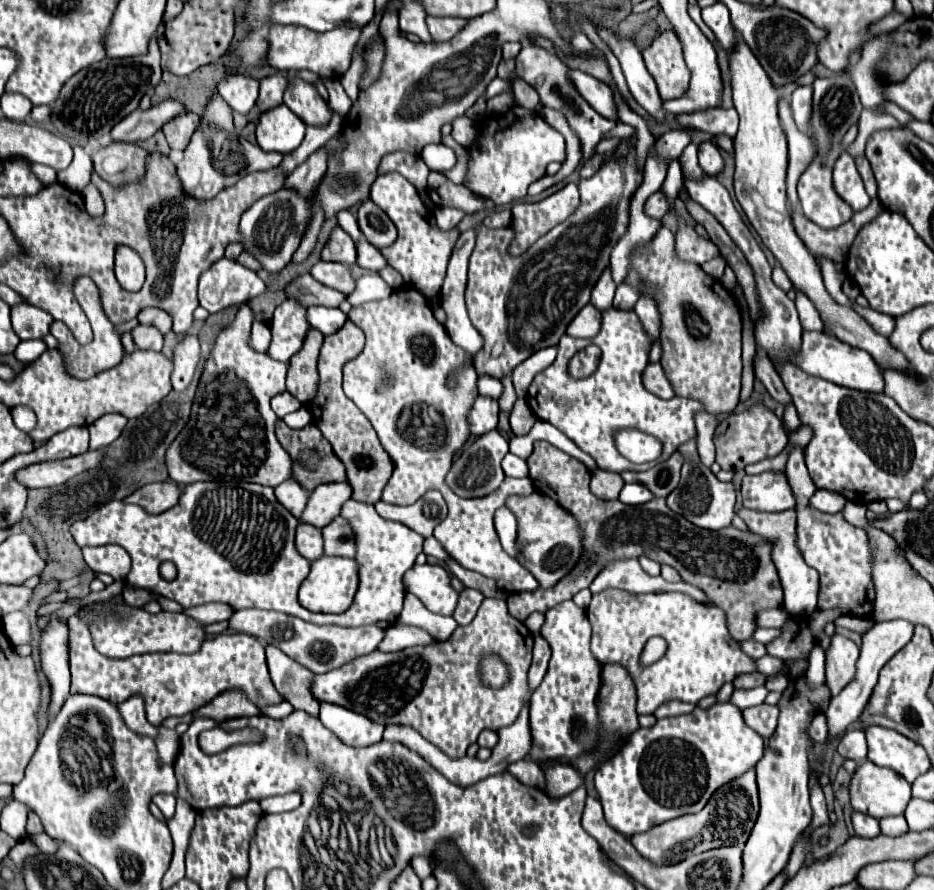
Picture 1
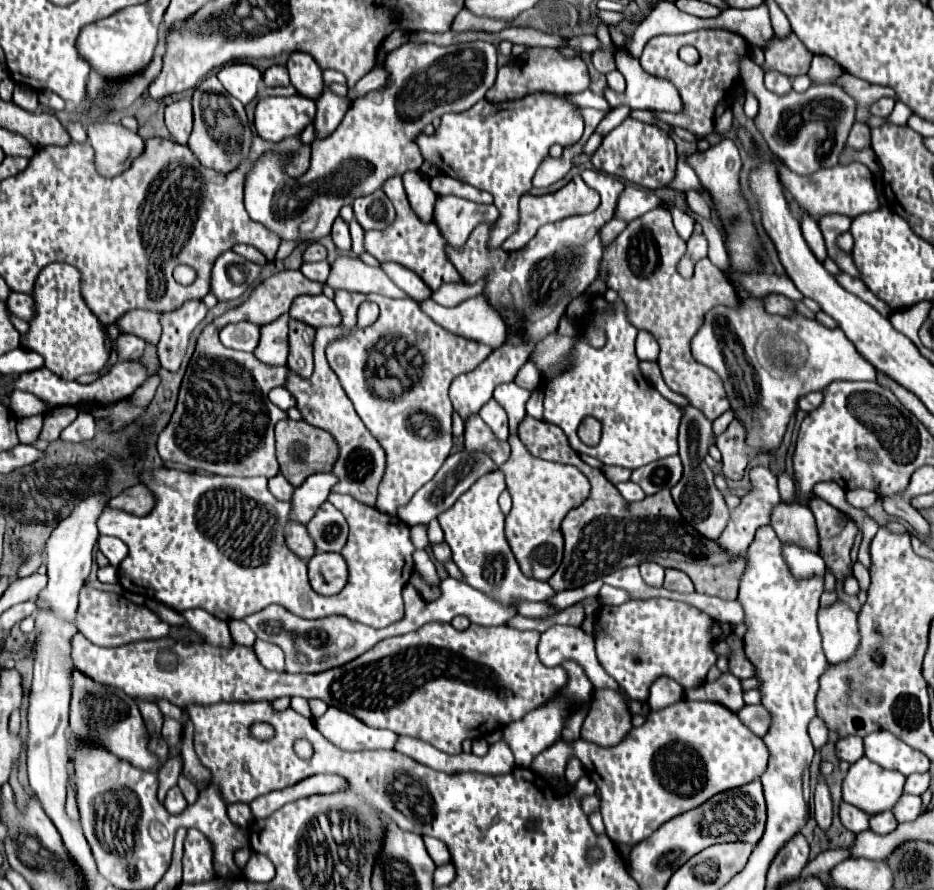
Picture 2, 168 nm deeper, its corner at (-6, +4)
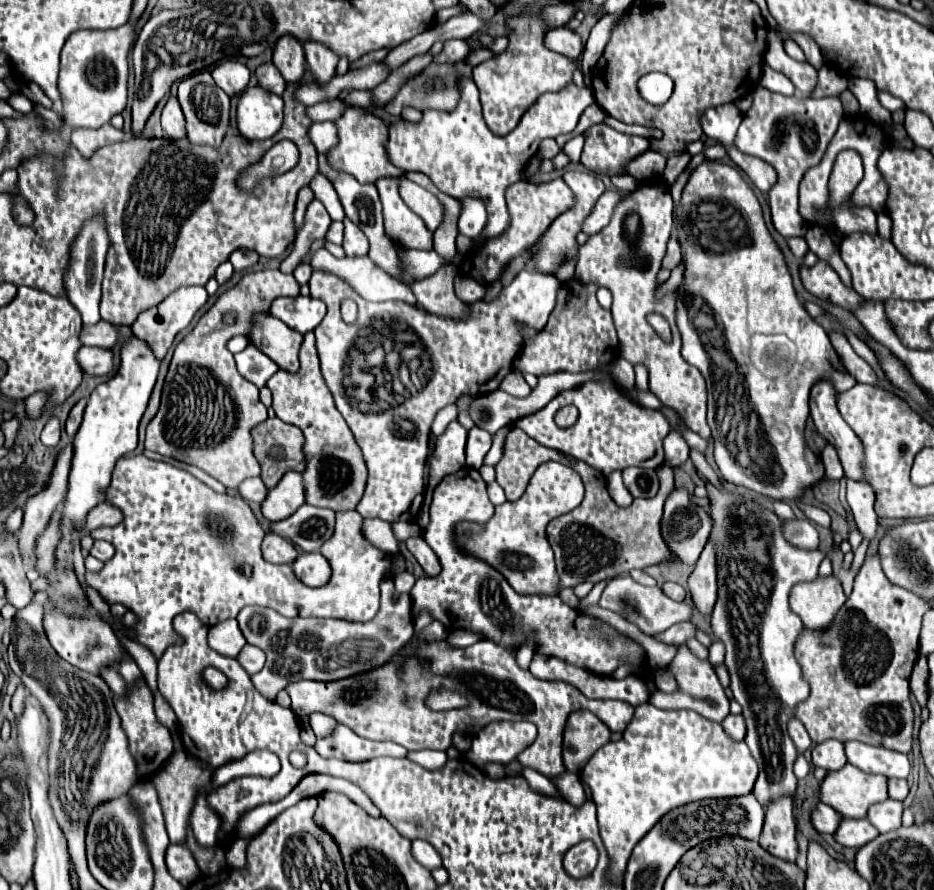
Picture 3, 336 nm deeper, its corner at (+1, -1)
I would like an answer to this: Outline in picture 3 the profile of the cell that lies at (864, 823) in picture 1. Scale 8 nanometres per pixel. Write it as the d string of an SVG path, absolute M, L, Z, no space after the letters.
M817 803L815 809L811 811L811 825L819 833L835 833L839 821L841 821L841 815L837 815L835 809L831 809L825 803Z

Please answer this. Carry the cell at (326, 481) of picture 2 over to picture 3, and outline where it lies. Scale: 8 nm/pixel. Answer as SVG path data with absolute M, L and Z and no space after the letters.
M289 471L281 481L267 491L265 501L261 503L261 513L269 521L281 521L293 515L305 503L305 489L301 473Z

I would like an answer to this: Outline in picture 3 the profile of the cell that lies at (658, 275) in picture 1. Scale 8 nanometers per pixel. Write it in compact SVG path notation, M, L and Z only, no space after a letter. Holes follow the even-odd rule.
M653 177L635 191L625 195L613 217L605 229L591 235L585 245L579 247L575 277L583 283L597 283L599 287L607 287L613 293L613 319L619 335L619 353L631 365L643 363L649 373L649 389L659 397L663 405L677 409L677 413L685 413L685 423L691 431L701 435L703 439L711 437L709 425L705 421L707 413L707 389L705 379L693 365L689 365L683 357L679 357L681 335L675 325L675 305L677 293L669 293L663 299L655 299L657 273L661 267L661 259L665 255L665 245L671 237L673 229L673 199L669 185L661 177ZM647 313L659 313L671 325L673 341L663 343L659 335L645 321Z

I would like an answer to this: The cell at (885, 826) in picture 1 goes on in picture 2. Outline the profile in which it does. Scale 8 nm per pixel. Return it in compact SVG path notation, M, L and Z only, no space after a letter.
M890 810L880 812L880 814L874 814L874 816L870 818L870 828L872 828L874 832L878 832L878 834L894 832L894 830L896 830L896 826L898 826L898 822L896 822L896 818L892 816L892 812L890 812Z

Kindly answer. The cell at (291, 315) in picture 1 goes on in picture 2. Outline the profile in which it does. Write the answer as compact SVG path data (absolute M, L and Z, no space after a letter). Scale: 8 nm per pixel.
M290 314L280 316L280 320L274 320L266 326L262 326L260 344L254 350L256 358L260 358L266 364L284 366L288 360L288 322Z

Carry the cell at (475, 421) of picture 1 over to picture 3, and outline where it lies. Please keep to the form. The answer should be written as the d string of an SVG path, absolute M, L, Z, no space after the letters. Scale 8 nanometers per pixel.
M473 427L467 435L467 465L473 469L479 469L483 465L483 457L491 449L493 435L485 429Z

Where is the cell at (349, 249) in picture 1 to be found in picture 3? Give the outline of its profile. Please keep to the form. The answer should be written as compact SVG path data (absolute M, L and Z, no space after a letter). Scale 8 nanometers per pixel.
M313 199L307 205L305 211L305 221L301 231L297 233L297 239L293 243L293 253L281 261L279 271L281 273L293 273L293 269L303 261L303 257L309 253L309 247L315 239L325 239L325 233L331 225L331 217L327 213L327 209L321 205L319 199Z

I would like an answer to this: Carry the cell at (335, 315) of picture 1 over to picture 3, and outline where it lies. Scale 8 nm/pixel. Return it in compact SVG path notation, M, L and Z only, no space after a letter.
M277 297L269 313L281 319L289 329L299 331L301 335L313 331L325 317L325 303L313 297Z

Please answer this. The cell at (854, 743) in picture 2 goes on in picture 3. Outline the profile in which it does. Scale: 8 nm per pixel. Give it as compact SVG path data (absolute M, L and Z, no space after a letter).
M829 739L829 741L823 741L823 743L815 745L813 751L811 751L811 763L815 767L823 767L827 771L841 769L847 763L843 743Z

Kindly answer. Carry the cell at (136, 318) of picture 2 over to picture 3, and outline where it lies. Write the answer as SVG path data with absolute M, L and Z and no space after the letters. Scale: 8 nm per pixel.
M99 321L97 325L87 325L81 329L81 343L101 349L111 349L117 341L117 331L111 323Z

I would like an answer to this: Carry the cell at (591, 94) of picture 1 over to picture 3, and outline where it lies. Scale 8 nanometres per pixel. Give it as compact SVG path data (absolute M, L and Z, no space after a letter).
M561 1L557 5L545 5L539 13L519 13L505 19L509 29L507 49L473 69L473 81L477 83L481 93L479 97L483 117L493 133L497 135L509 133L519 123L525 109L529 109L529 105L533 105L533 101L537 101L539 95L547 91L559 91L573 79L573 71L579 67L579 63L555 51L549 51L543 45L545 33L549 29L565 27L565 23L573 17L573 13L575 5L569 1Z

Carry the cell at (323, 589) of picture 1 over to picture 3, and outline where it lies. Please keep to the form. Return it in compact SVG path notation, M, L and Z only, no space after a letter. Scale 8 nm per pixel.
M301 553L293 561L293 571L309 587L321 587L331 579L331 565L321 553Z

